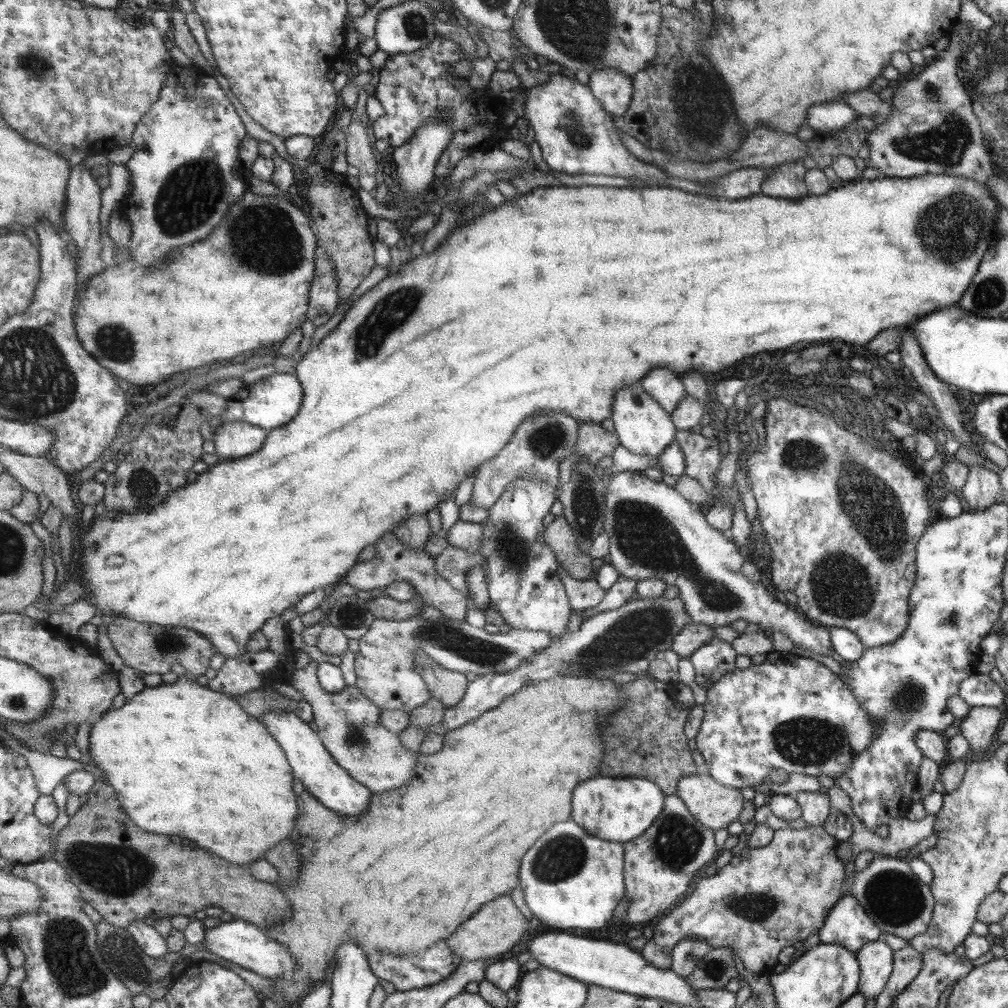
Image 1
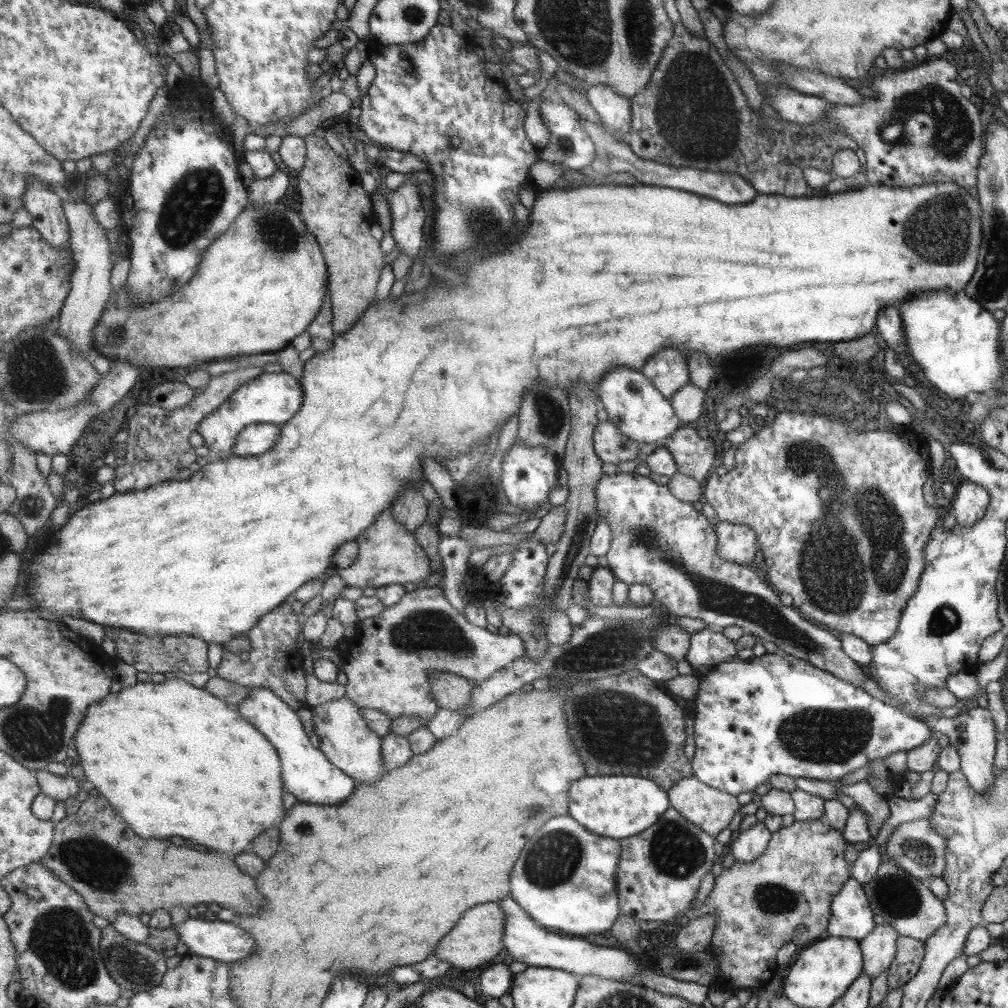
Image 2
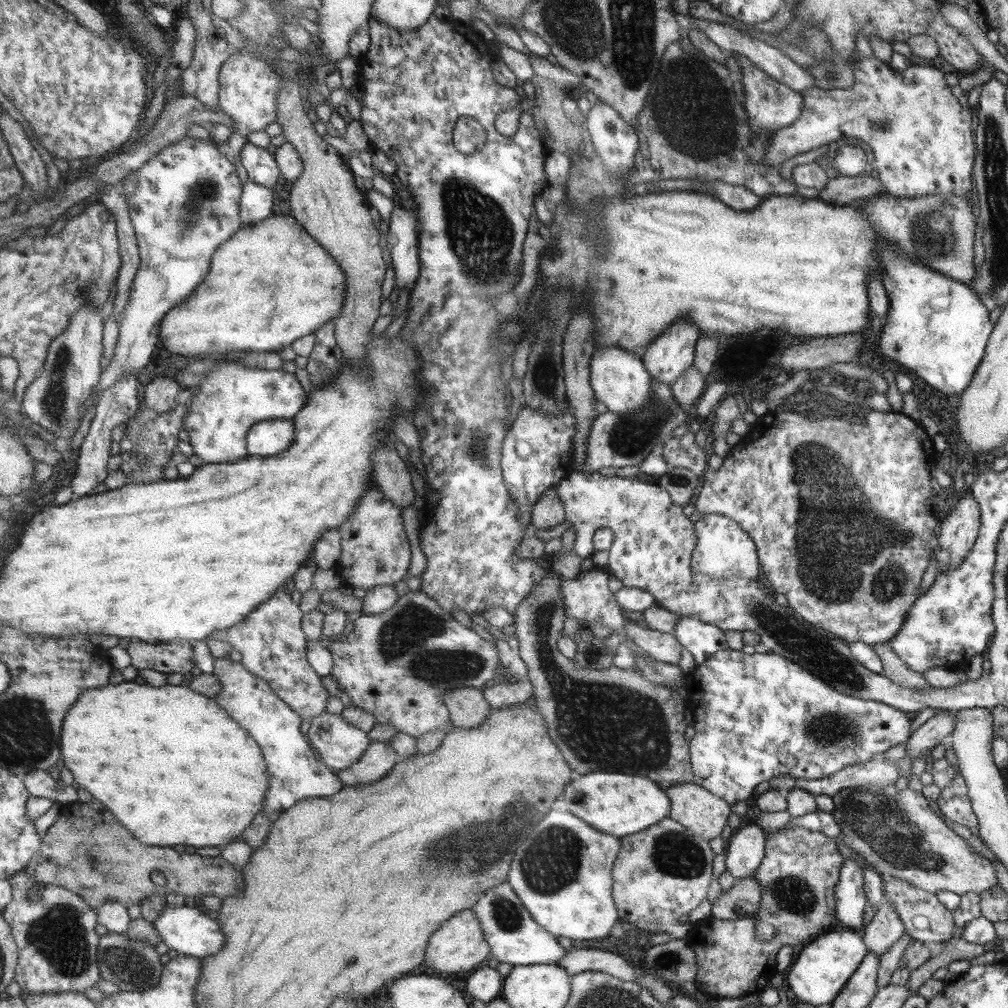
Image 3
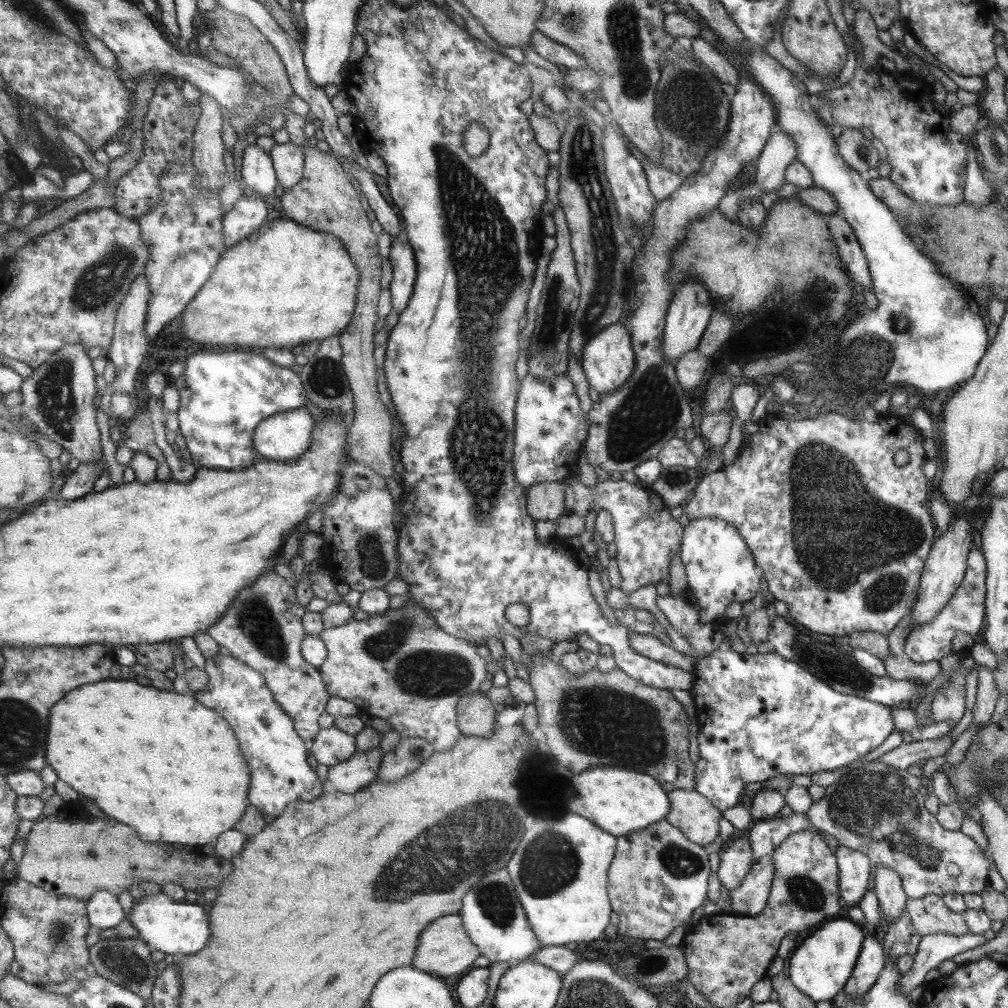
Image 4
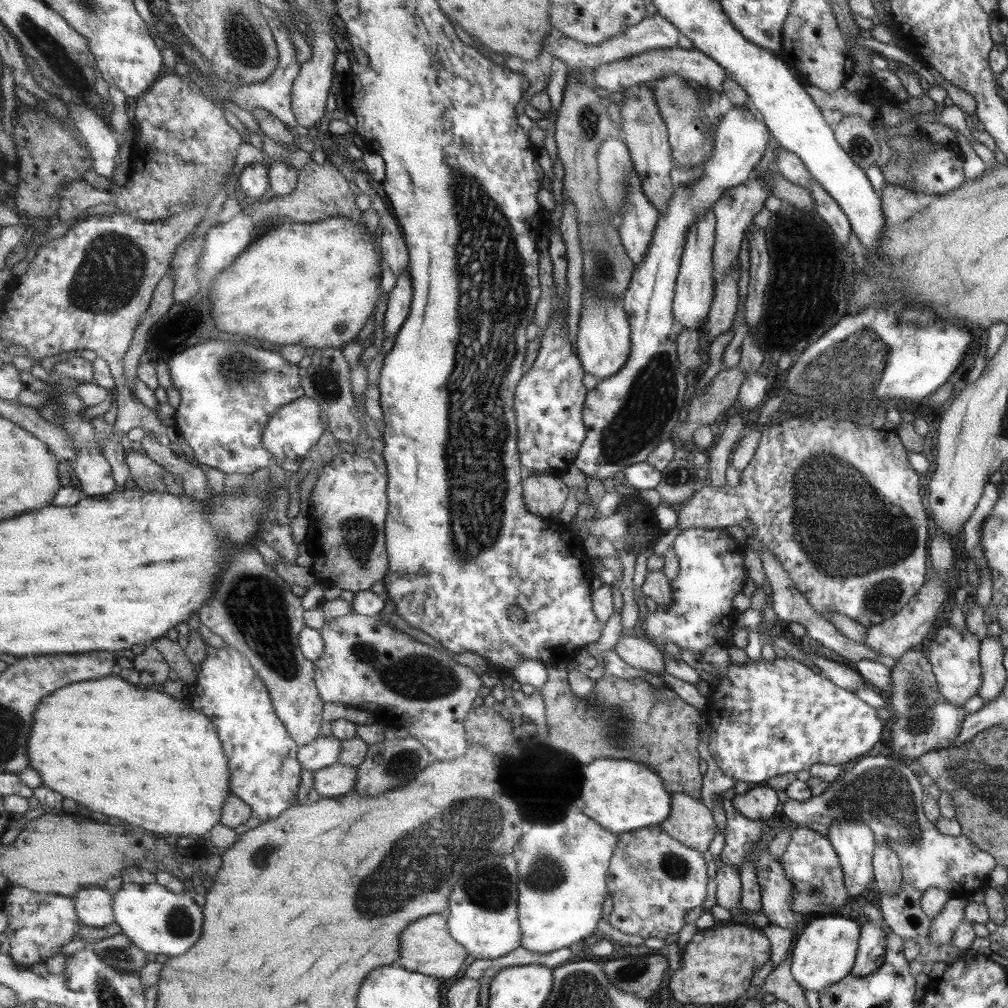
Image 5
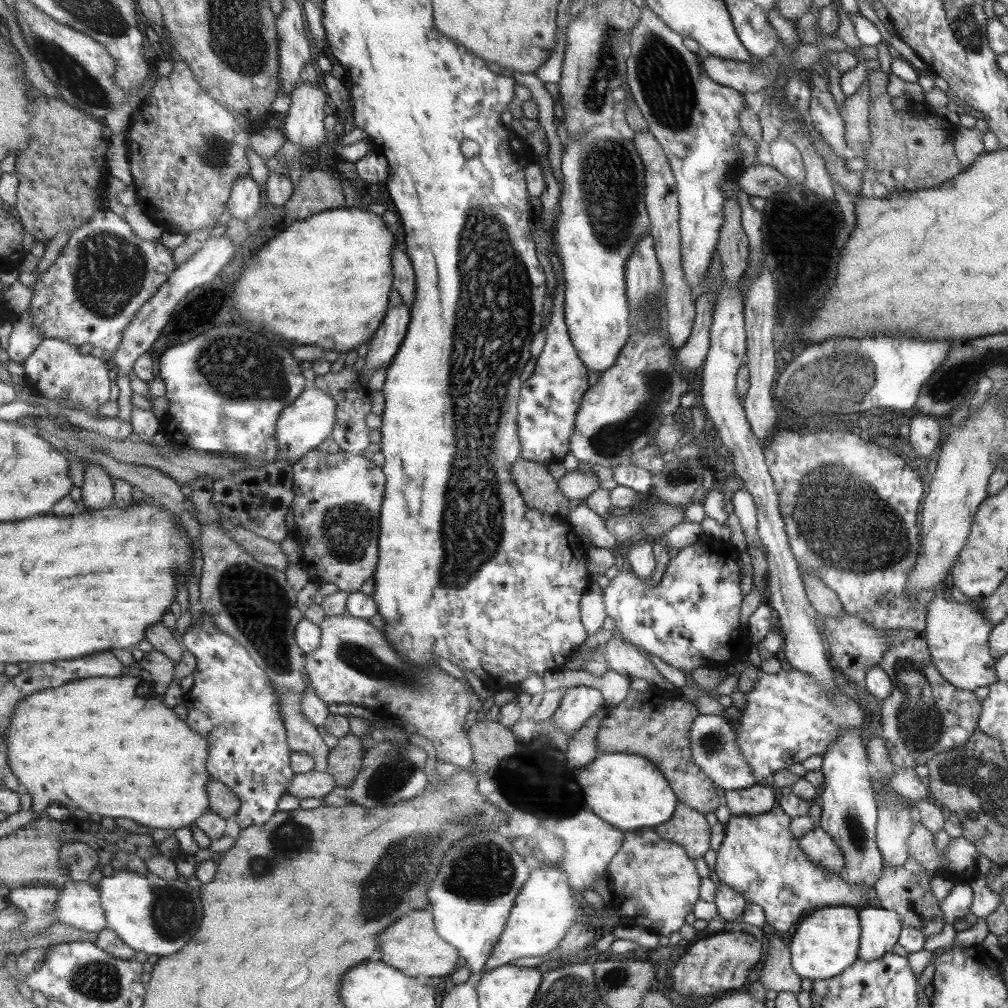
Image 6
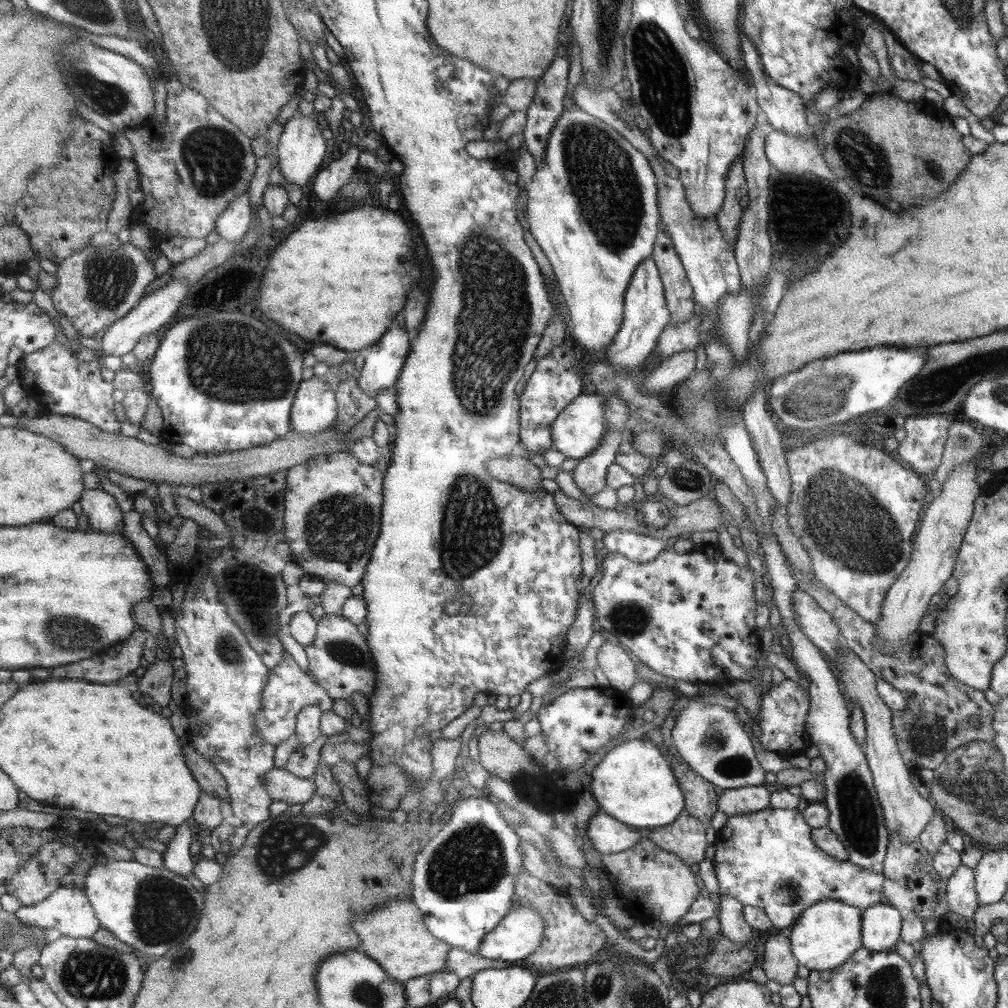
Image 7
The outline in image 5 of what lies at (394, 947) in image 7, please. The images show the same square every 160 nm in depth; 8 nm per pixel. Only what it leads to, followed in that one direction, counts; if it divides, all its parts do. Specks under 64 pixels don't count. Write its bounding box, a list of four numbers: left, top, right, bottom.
[400,911,468,979]

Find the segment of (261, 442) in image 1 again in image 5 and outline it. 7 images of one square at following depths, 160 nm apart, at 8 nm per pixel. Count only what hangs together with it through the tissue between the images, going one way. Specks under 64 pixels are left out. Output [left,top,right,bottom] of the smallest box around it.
[263,395,326,474]

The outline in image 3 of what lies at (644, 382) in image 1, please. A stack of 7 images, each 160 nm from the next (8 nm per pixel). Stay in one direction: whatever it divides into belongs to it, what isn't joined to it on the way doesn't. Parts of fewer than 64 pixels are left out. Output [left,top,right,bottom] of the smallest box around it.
[639,322,699,383]

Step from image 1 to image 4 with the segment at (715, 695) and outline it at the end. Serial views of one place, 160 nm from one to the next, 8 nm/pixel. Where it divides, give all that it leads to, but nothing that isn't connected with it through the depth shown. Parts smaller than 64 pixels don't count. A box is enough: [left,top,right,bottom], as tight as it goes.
[690,649,893,813]

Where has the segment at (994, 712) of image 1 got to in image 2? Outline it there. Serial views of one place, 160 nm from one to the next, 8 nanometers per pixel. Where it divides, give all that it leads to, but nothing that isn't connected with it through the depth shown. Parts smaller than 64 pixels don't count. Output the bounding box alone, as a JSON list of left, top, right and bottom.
[918,708,995,795]

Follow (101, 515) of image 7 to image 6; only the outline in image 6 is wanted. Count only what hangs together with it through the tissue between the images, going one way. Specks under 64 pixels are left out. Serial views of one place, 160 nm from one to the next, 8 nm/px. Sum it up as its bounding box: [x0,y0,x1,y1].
[81,464,115,510]

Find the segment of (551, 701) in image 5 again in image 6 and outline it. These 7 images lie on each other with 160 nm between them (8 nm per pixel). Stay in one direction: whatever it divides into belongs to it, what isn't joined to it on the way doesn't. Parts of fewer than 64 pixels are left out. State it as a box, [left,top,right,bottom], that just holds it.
[596,689,719,815]

